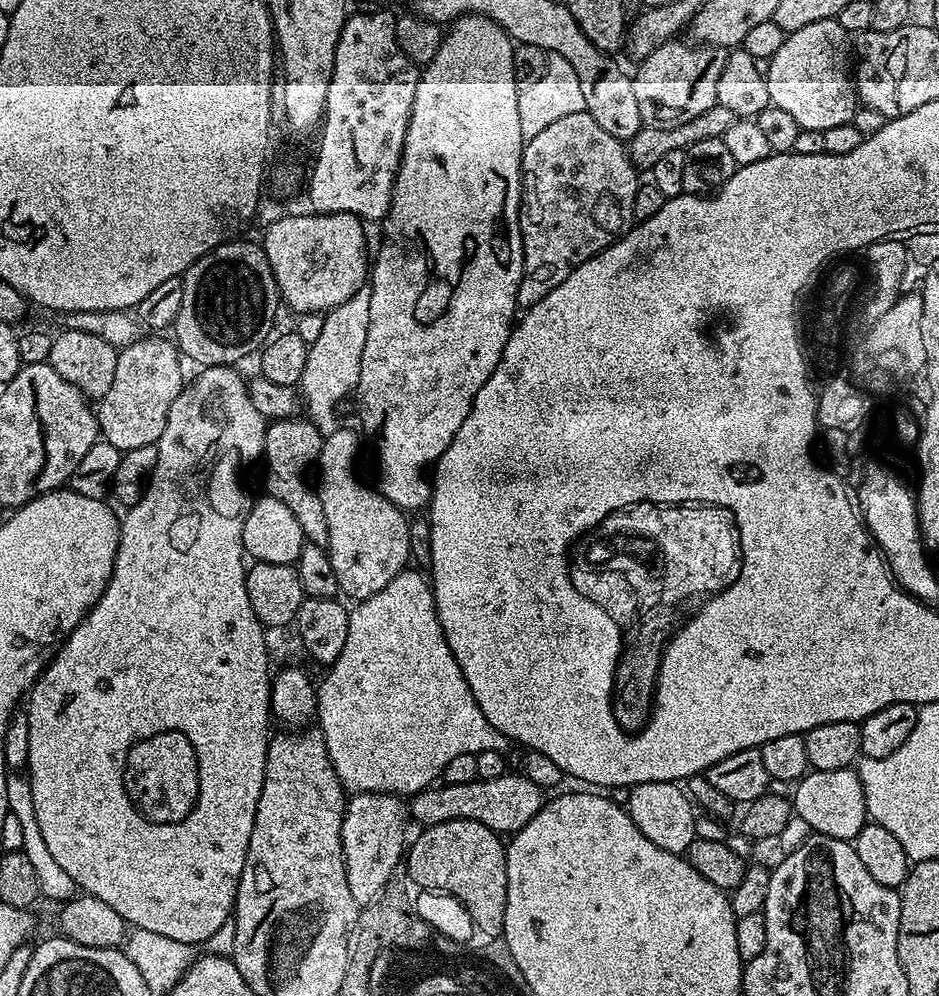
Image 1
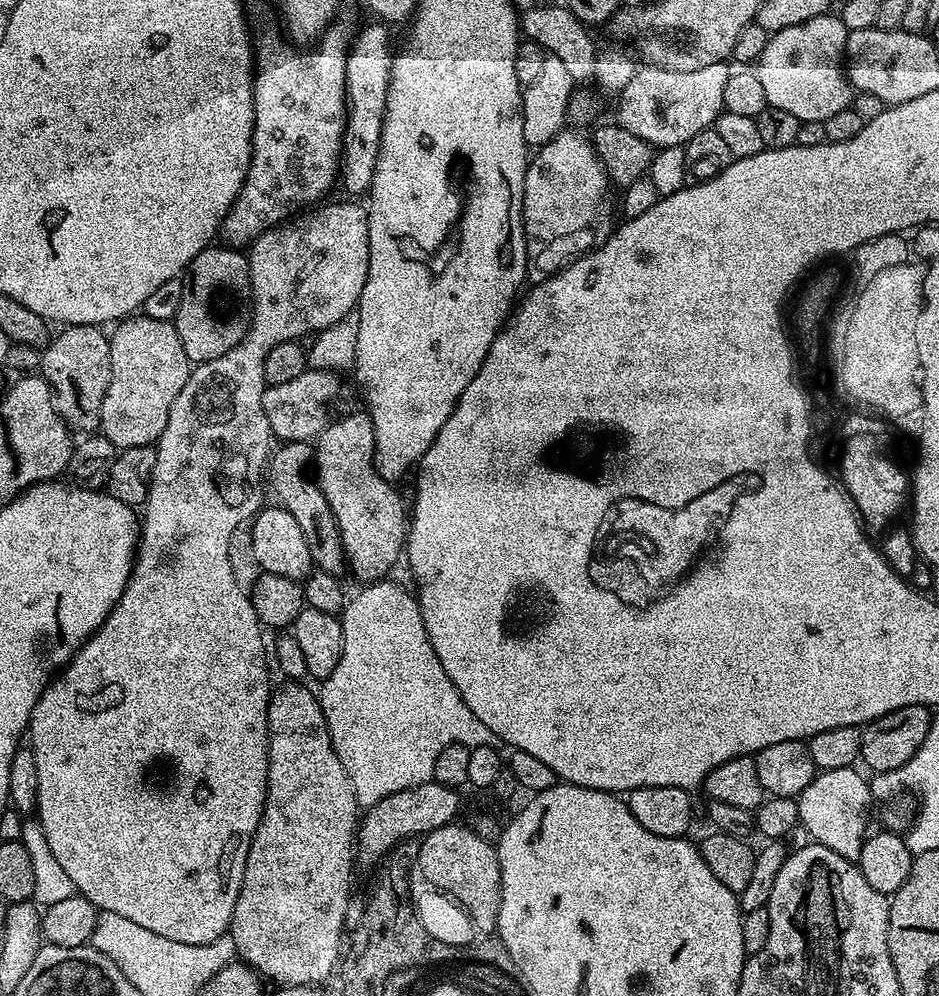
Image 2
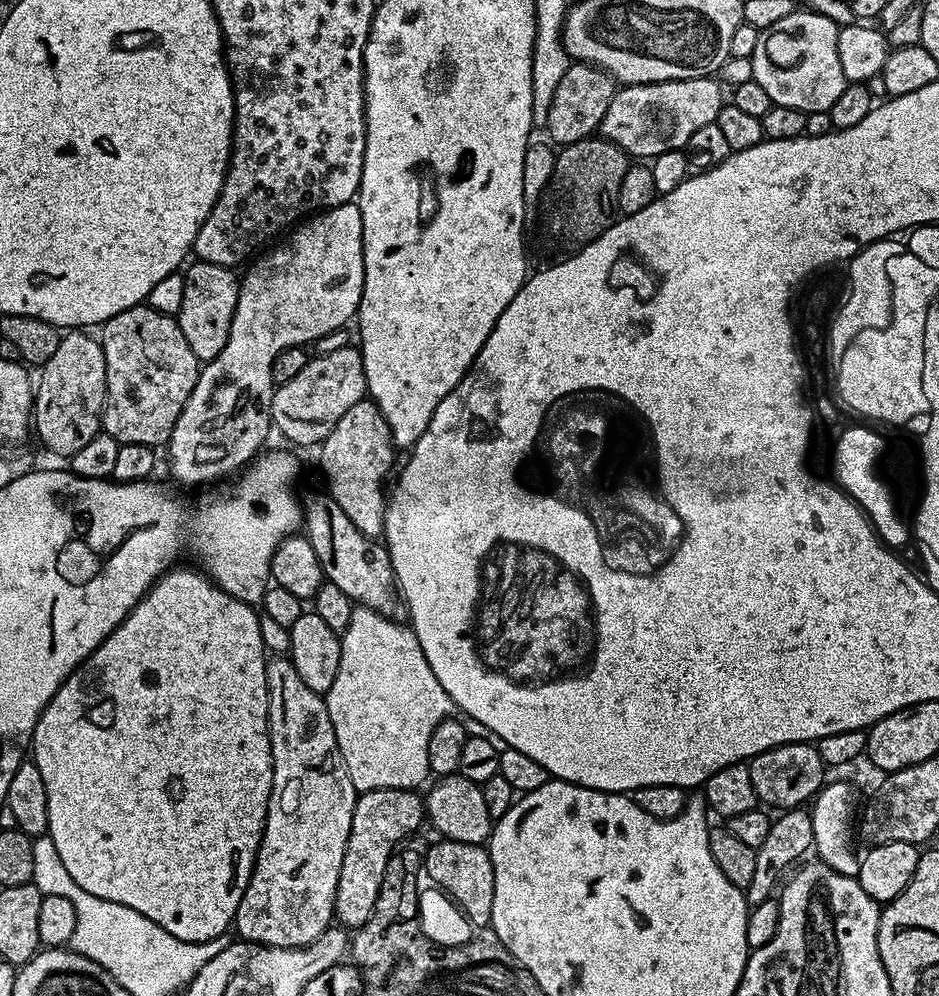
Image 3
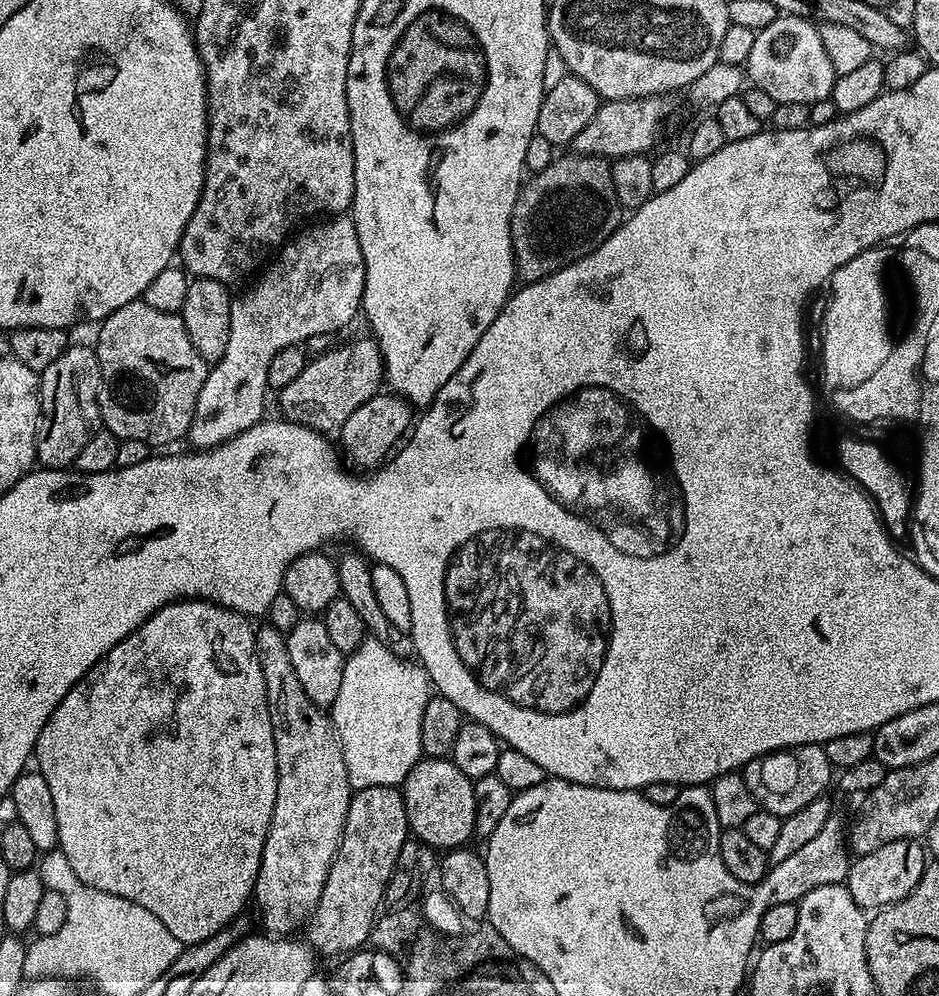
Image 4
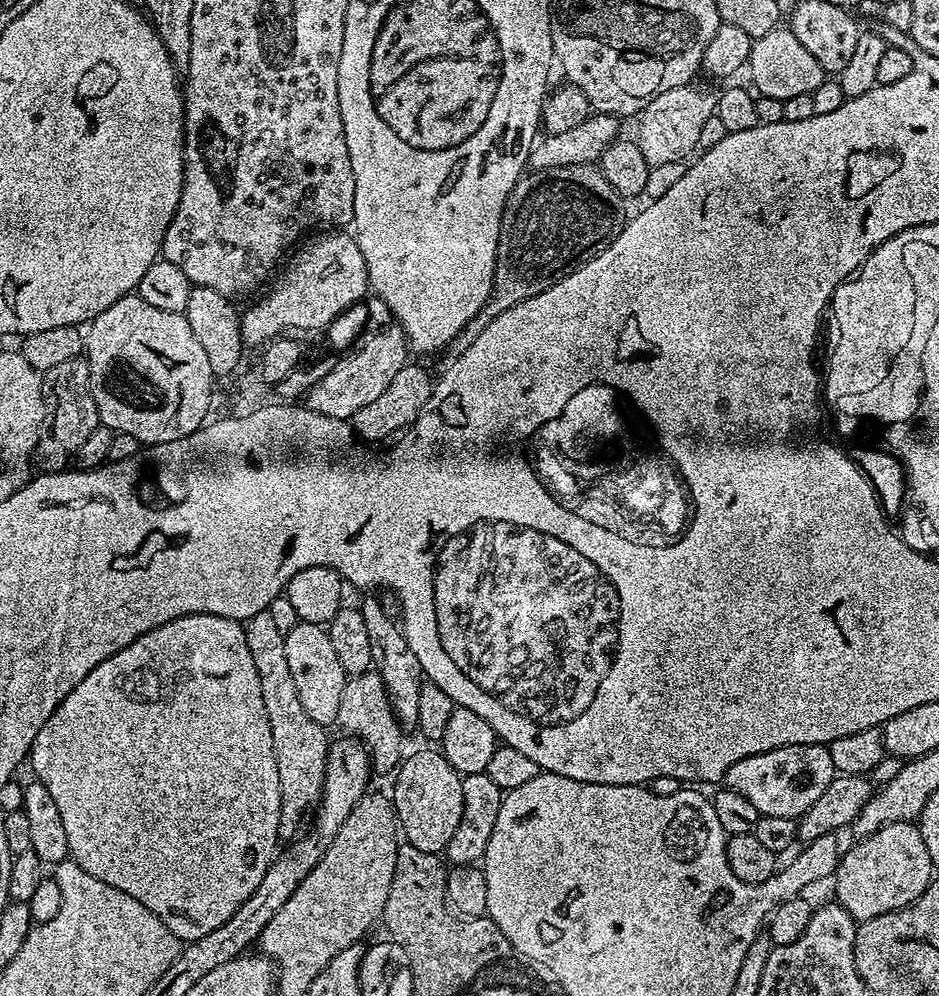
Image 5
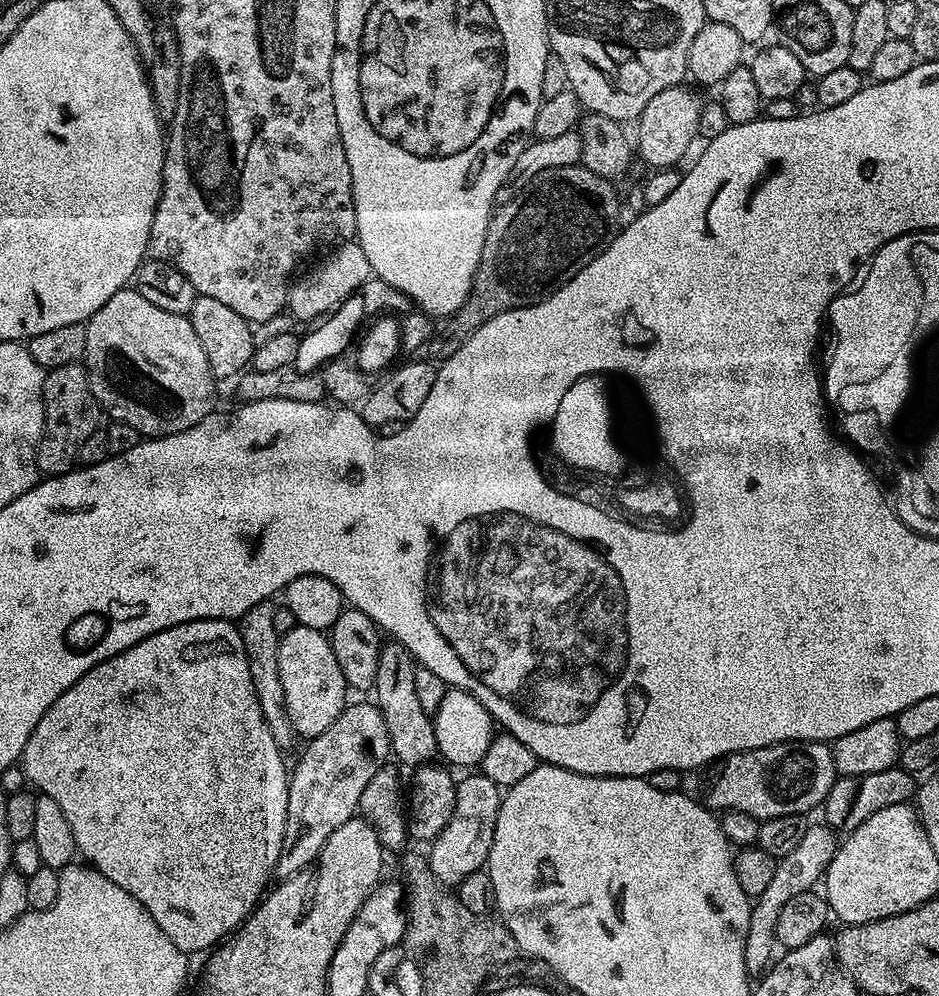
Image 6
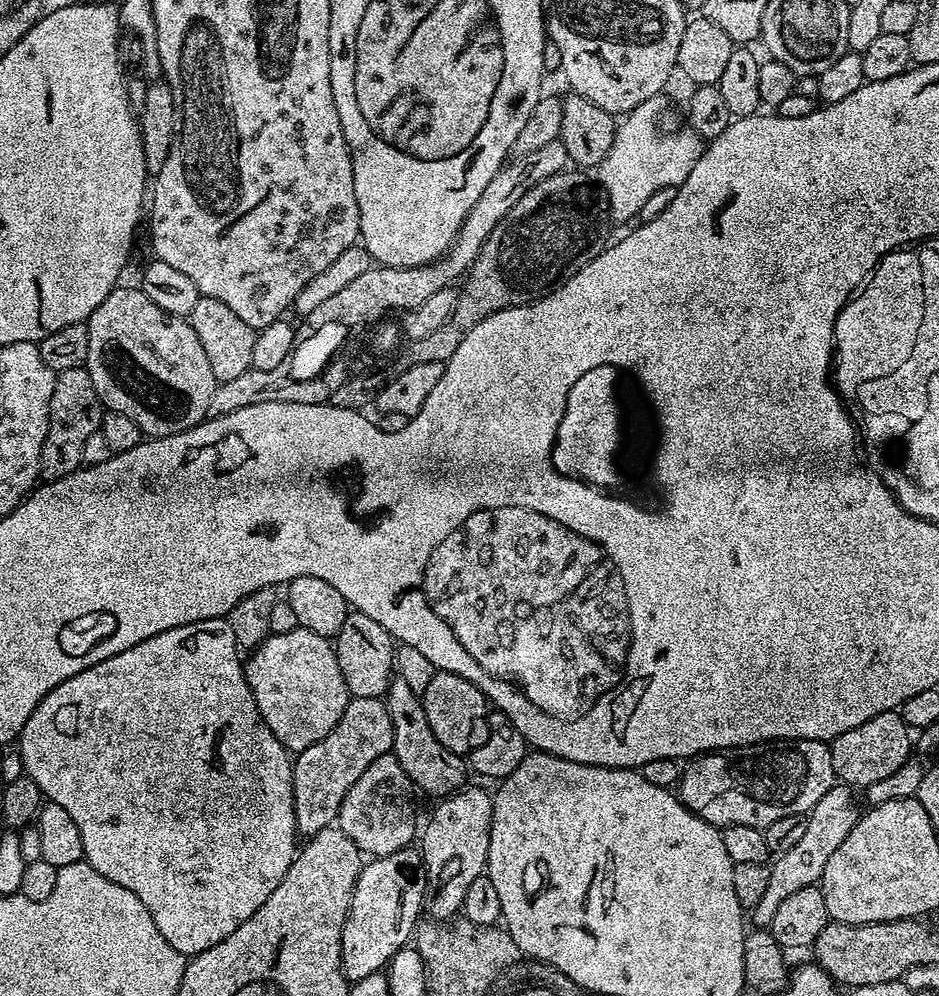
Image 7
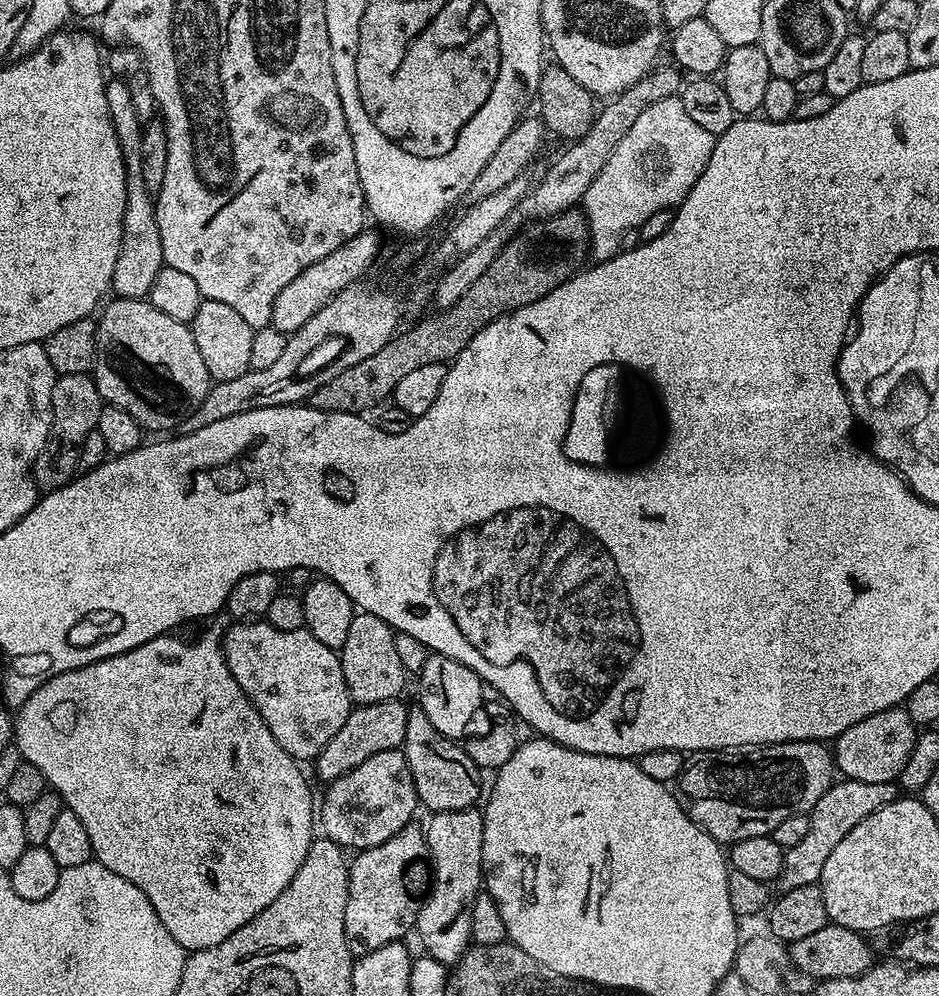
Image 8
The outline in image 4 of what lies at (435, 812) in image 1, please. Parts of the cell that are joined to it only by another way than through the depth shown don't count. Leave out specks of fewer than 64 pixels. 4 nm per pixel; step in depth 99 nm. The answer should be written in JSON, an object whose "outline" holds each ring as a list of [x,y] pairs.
{"outline":[[[370,786],[353,791],[352,801],[346,814],[346,826],[336,856],[332,859],[326,886],[322,886],[318,906],[306,924],[307,943],[317,953],[325,952],[328,956],[334,955],[335,952],[347,954],[363,949],[369,943],[372,926],[376,923],[378,913],[381,911],[380,904],[385,903],[384,891],[390,882],[394,866],[398,862],[398,854],[404,851],[409,840],[410,831],[404,805],[404,793],[399,787]]]}

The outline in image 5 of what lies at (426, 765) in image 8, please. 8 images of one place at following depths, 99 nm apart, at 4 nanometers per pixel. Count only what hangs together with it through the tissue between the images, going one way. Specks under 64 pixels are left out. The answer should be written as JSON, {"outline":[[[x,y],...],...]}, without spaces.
{"outline":[[[368,594],[364,601],[358,604],[362,618],[366,618],[366,635],[370,638],[370,654],[372,655],[372,668],[382,678],[384,689],[392,712],[405,729],[416,728],[418,722],[418,690],[426,683],[422,666],[410,650],[410,642],[406,642],[403,627],[388,617],[388,612],[375,600],[375,595]]]}

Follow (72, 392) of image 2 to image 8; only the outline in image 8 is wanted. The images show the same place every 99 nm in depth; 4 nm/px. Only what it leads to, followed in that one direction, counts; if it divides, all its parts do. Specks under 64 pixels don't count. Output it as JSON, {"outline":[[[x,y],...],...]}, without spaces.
{"outline":[[[88,372],[57,375],[52,387],[52,429],[34,469],[37,489],[61,488],[76,479],[81,467],[80,447],[86,442],[86,434],[96,430],[101,407],[96,382]]]}

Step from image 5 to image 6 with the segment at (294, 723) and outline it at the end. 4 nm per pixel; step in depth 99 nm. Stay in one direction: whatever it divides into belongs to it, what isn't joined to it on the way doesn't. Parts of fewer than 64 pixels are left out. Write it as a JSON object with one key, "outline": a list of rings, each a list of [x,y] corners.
{"outline":[[[265,602],[246,610],[246,614],[238,621],[242,646],[246,650],[246,662],[250,662],[250,678],[254,678],[254,694],[258,694],[258,702],[262,706],[262,714],[270,726],[270,734],[274,734],[274,742],[281,750],[288,750],[298,740],[292,728],[290,718],[286,714],[284,695],[282,694],[282,678],[278,678],[278,650],[280,638],[278,630],[274,630],[274,610],[277,605]]]}

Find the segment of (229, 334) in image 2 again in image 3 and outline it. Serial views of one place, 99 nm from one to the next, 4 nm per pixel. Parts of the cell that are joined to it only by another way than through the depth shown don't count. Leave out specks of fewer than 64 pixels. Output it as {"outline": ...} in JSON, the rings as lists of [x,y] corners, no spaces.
{"outline":[[[196,260],[183,269],[186,287],[178,317],[180,329],[190,350],[194,350],[202,362],[216,357],[226,346],[226,338],[230,338],[230,322],[234,322],[234,306],[238,306],[240,293],[240,280],[236,274],[233,269],[205,260]]]}

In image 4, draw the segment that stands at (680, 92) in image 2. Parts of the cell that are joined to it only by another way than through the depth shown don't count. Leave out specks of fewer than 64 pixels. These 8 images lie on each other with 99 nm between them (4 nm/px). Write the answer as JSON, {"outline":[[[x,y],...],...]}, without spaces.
{"outline":[[[664,96],[604,100],[594,118],[590,118],[590,123],[572,140],[571,151],[582,156],[605,158],[651,153],[651,148],[655,146],[656,139],[664,128],[664,119],[668,116],[668,108],[664,102]]]}

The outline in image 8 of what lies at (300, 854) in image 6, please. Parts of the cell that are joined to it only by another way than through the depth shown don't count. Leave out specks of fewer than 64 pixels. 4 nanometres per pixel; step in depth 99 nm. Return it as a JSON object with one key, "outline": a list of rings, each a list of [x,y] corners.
{"outline":[[[397,698],[381,704],[361,704],[353,707],[346,722],[342,722],[342,730],[338,730],[338,734],[334,734],[330,742],[326,742],[326,746],[317,754],[314,761],[316,772],[324,782],[334,781],[354,770],[371,755],[399,749],[403,745],[409,707],[402,701],[403,699]]]}

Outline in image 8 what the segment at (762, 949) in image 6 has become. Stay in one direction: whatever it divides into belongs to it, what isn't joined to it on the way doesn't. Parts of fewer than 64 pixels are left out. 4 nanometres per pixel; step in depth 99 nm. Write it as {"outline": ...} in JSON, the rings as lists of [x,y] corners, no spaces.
{"outline":[[[847,778],[835,781],[822,797],[815,803],[815,806],[808,813],[810,829],[807,830],[802,841],[797,846],[785,849],[783,868],[776,879],[777,886],[785,893],[790,889],[797,889],[800,886],[819,883],[820,876],[827,858],[838,843],[858,824],[874,810],[894,802],[898,798],[898,788],[895,783],[886,782],[858,782]]]}

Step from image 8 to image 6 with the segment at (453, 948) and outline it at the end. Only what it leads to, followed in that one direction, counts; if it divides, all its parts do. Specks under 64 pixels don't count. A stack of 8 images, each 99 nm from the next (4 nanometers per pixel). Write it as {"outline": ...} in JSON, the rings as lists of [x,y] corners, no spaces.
{"outline":[[[472,772],[457,781],[455,808],[450,820],[430,844],[430,858],[426,860],[435,878],[442,884],[455,886],[467,874],[481,871],[486,865],[493,845],[498,810],[503,800],[501,789],[481,772]]]}

